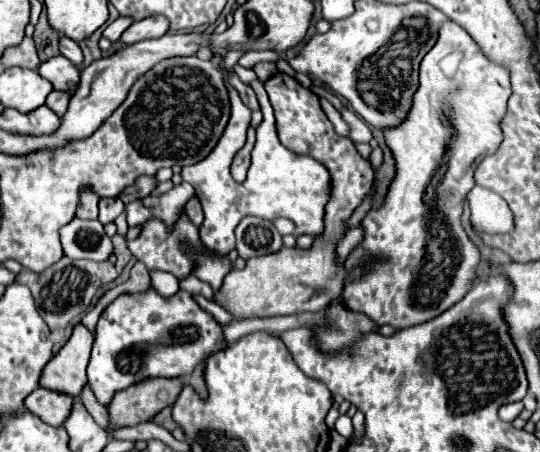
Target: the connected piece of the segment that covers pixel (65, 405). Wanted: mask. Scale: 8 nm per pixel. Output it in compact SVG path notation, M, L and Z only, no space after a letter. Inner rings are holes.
M36 389L32 395L26 397L24 405L30 413L38 415L42 421L46 421L52 427L60 427L68 413L72 411L74 397L68 397L66 393L56 393L52 389Z

